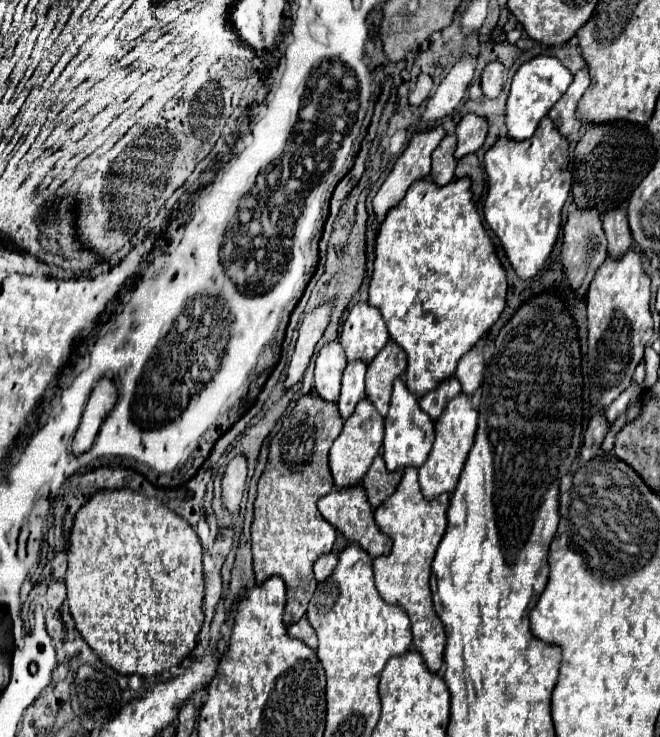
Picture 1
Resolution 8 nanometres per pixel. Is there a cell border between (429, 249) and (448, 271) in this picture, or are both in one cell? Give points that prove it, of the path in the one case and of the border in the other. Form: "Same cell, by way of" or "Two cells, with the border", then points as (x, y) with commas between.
Same cell, by way of (434, 261)

